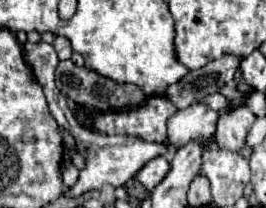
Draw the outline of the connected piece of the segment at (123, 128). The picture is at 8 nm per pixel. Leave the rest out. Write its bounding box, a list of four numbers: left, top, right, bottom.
[94,96,176,142]

